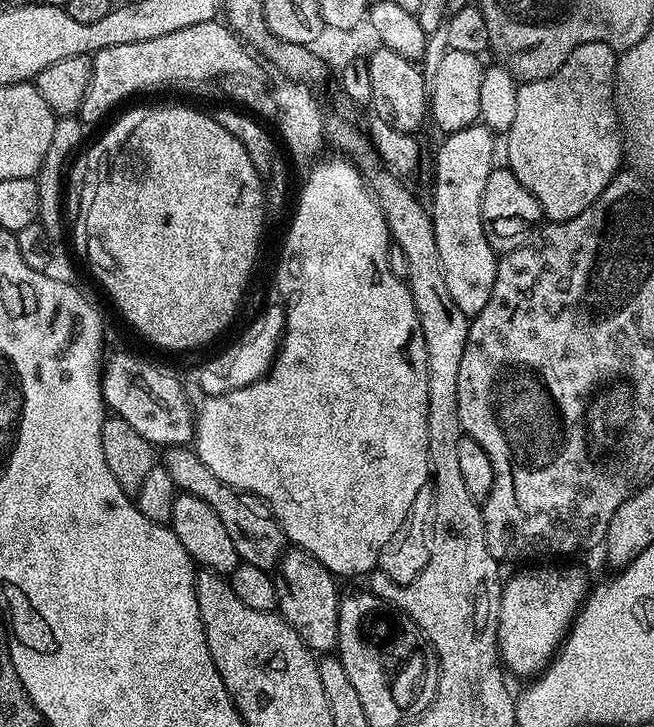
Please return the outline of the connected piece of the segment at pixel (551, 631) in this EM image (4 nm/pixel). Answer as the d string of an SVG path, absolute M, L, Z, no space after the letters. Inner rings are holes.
M540 567L507 577L500 593L500 659L511 675L532 678L552 663L590 591L588 576L580 568Z

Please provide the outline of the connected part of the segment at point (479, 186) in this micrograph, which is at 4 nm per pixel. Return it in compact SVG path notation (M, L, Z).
M477 122L443 137L436 152L436 177L432 180L432 229L438 246L438 258L442 262L442 274L446 278L446 290L454 298L458 310L469 318L480 313L482 306L490 302L490 290L494 290L498 253L490 246L482 226L482 190L486 190L486 178L494 167L492 161L493 133Z

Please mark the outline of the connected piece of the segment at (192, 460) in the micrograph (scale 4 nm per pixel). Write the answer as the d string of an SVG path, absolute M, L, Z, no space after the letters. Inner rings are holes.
M176 446L169 452L172 453L168 456L166 467L177 489L180 492L189 492L194 498L202 498L202 502L206 502L206 506L211 506L214 514L222 518L222 526L226 526L226 534L230 534L230 542L234 542L234 550L238 550L241 561L250 566L275 569L286 551L286 537L268 505L257 499L253 499L252 504L243 504L239 500L241 497L237 489L214 478L214 474L210 474L207 466L196 457L195 451L184 446Z

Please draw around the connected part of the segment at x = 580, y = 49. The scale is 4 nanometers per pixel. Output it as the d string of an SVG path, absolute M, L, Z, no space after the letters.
M586 42L575 48L570 58L566 58L566 62L562 62L554 74L521 83L516 89L514 122L510 122L510 130L506 133L506 166L514 178L518 178L518 182L522 182L530 194L534 194L541 213L549 221L563 222L578 218L578 214L593 204L621 171L620 160L622 164L626 153L616 110L617 59L617 49L606 42Z

